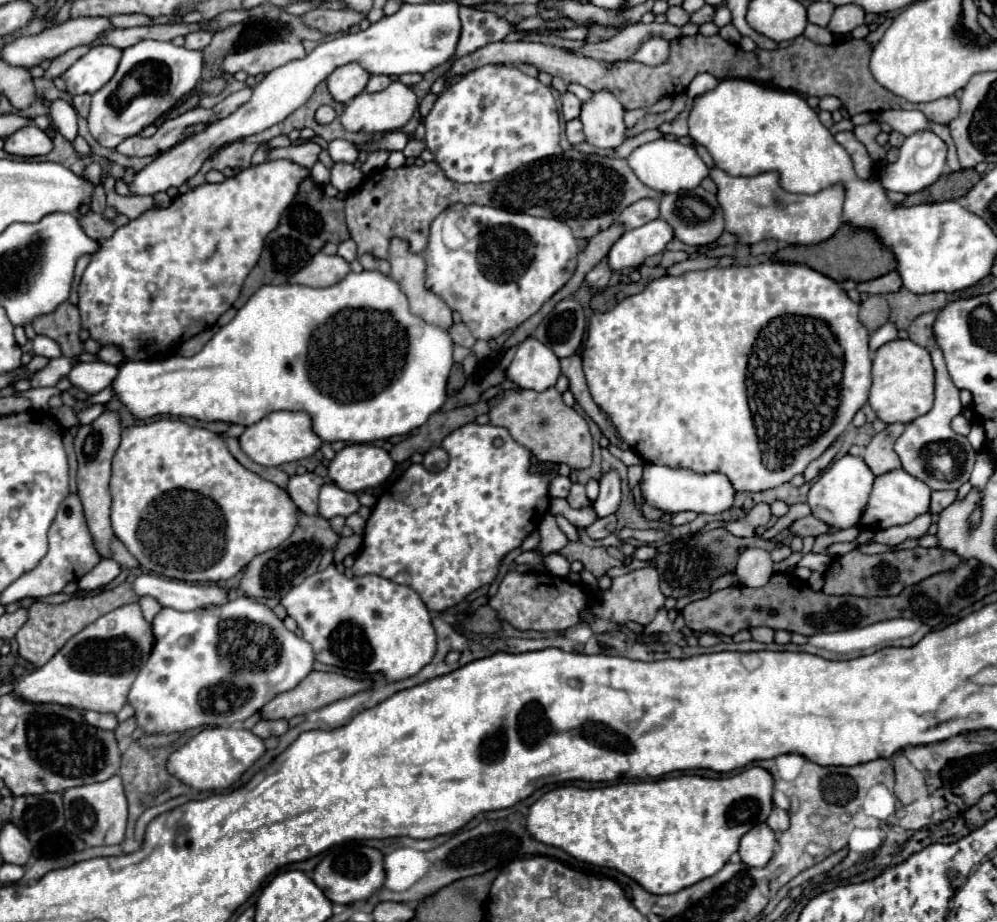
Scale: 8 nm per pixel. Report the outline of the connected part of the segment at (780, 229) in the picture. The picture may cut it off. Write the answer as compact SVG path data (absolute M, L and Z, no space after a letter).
M713 167L709 177L717 185L717 201L723 209L725 231L735 235L743 245L753 245L765 239L775 239L787 245L817 245L827 241L841 227L841 207L845 197L841 185L823 189L815 195L797 195L781 189L777 173L731 177Z

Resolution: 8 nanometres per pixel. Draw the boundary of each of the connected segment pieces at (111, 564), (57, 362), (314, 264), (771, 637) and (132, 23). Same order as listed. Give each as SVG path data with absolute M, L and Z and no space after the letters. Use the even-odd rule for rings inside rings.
M103 559L103 561L97 563L89 573L85 573L85 575L77 581L77 585L79 585L79 589L83 589L83 591L99 589L99 587L109 585L119 573L121 573L121 567L119 567L117 561L113 561L113 559Z
M67 357L49 359L49 363L31 377L31 387L55 387L59 383L59 379L69 375L71 367L73 367L73 363Z
M317 253L315 259L311 259L311 263L303 267L303 271L295 275L295 279L291 279L291 283L301 283L309 287L331 287L343 281L349 271L351 267L343 257Z
M755 627L755 629L751 629L751 635L755 641L761 641L761 643L773 643L775 641L775 631L769 627Z
M111 15L107 17L111 21L113 27L137 27L137 25L151 25L153 19L147 17L147 15Z

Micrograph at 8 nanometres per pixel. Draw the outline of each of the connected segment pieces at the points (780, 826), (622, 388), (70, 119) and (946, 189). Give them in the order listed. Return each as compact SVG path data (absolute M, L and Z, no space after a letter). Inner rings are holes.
M775 807L773 813L771 813L769 819L767 819L767 825L769 825L775 833L787 831L787 829L789 829L789 813L783 811L783 809L779 809L779 807Z
M759 263L751 267L711 267L681 277L665 275L651 281L645 291L617 303L611 311L595 313L587 329L587 385L595 403L609 415L621 439L643 459L655 465L687 467L699 473L723 473L735 491L767 491L789 483L795 475L821 457L849 427L855 413L867 403L871 389L869 331L857 319L859 305L853 303L839 283L805 267Z
M57 99L51 103L51 117L53 117L53 123L59 129L59 133L69 143L73 143L77 137L77 113L75 113L75 109L67 101Z
M963 169L961 173L949 173L949 175L941 175L937 183L933 183L931 187L917 191L913 195L909 195L905 199L903 205L917 205L917 203L935 203L935 201L949 201L963 197L977 181L981 179L981 175L975 169Z

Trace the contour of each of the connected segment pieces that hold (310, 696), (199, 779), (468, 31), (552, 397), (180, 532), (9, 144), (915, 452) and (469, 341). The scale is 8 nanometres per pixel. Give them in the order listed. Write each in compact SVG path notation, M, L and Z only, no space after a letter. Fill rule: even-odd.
M311 671L311 675L307 675L307 679L303 679L303 683L299 683L295 689L291 689L287 693L279 693L259 713L261 713L261 719L267 719L267 721L291 719L291 717L297 717L297 715L307 715L311 711L317 711L317 709L329 705L329 703L335 703L335 701L345 699L345 697L351 697L351 695L363 691L367 685L369 683L365 683L365 681L355 681L355 679L349 679L349 677L339 675L339 673Z
M207 727L189 739L181 749L177 749L169 761L167 769L185 785L199 791L229 789L261 755L265 753L265 743L257 735L241 727Z
M461 5L459 15L461 15L461 37L457 43L455 59L463 57L487 43L503 41L513 31L513 27L503 17L475 9L475 7Z
M555 387L543 393L505 389L503 397L489 401L487 415L491 425L505 427L517 443L527 447L543 463L565 463L573 471L579 471L587 469L593 461L593 437L587 421L573 407L563 403L563 397Z
M159 419L153 423L145 425L133 425L123 429L121 433L121 445L113 457L113 475L111 475L111 525L115 531L115 537L129 549L129 553L139 561L139 565L151 573L165 575L171 579L181 579L181 581L193 581L193 583L217 583L235 577L255 555L269 551L271 547L279 547L287 535L295 529L295 503L289 499L289 495L275 487L275 483L259 479L259 475L247 471L243 465L237 463L237 459L227 451L227 445L217 433L211 433L207 429L191 427L183 421L177 419Z
M31 123L5 137L3 149L11 155L35 157L35 155L47 155L53 149L53 141L39 127Z
M933 345L933 347L929 349L929 353L931 353L933 367L935 367L935 405L933 405L933 409L931 409L927 415L921 415L921 417L917 417L915 421L911 421L911 423L905 425L905 431L903 431L903 435L895 441L893 449L895 449L895 453L897 453L899 459L901 459L903 471L909 473L909 475L913 475L913 477L917 477L917 479L921 479L921 481L927 483L933 491L959 489L965 481L969 481L969 473L971 473L971 469L973 469L973 465L975 465L975 451L971 449L971 445L969 445L969 441L967 441L965 437L961 437L961 435L957 435L957 433L951 431L951 419L963 411L963 405L961 405L961 401L959 401L959 389L953 385L953 381L951 381L951 377L949 377L949 373L947 373L945 359L943 359L943 351L939 349L939 345ZM945 439L957 441L959 445L963 445L963 449L965 449L965 453L967 453L965 467L963 467L963 471L961 471L961 475L955 477L953 481L939 481L939 479L935 479L935 477L925 469L925 465L923 465L923 461L921 461L921 457L919 457L919 451L921 451L925 445L935 443L935 441L945 441Z
M463 323L453 325L451 331L449 331L449 335L451 335L453 343L461 345L461 347L473 347L473 343L475 343L475 337L467 331L467 327L463 327Z

